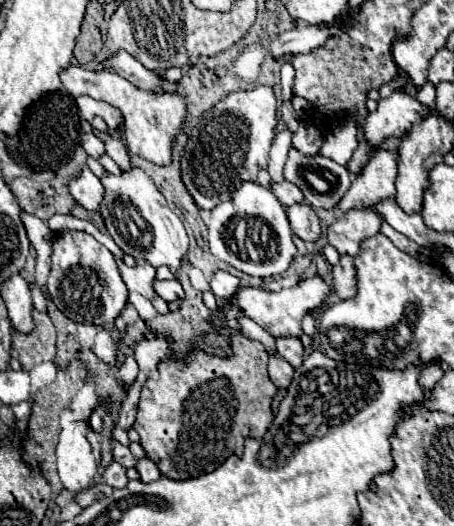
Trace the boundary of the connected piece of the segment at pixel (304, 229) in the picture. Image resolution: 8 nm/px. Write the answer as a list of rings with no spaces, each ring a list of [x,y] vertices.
[[[295,203],[295,205],[287,207],[285,211],[287,211],[289,223],[291,223],[295,235],[299,235],[305,241],[317,241],[319,239],[321,225],[319,225],[319,217],[311,209],[311,205]]]

